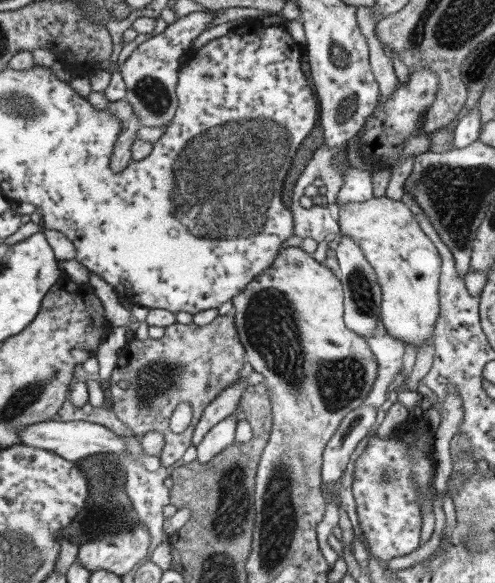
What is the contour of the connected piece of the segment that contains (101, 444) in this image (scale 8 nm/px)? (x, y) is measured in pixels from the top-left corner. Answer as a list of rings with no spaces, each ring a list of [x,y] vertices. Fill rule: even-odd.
[[[41,421],[19,429],[18,438],[22,444],[55,452],[70,461],[79,461],[96,454],[123,455],[128,448],[121,437],[101,424],[91,422],[52,422]]]

